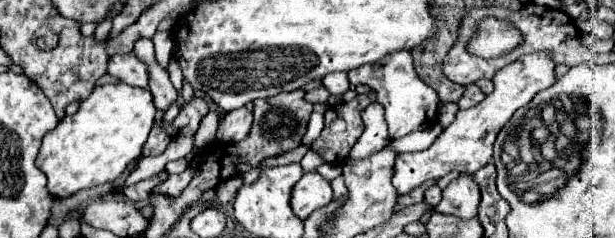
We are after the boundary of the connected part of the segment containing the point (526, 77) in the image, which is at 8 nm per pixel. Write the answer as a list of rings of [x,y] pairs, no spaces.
[[[522,55],[516,63],[506,65],[492,79],[494,91],[486,95],[484,101],[480,101],[476,107],[458,111],[454,121],[440,133],[432,147],[418,153],[398,153],[392,177],[392,185],[396,187],[398,195],[406,195],[424,181],[444,177],[450,171],[474,173],[490,163],[492,145],[498,131],[510,121],[516,109],[528,105],[538,91],[550,87],[554,81],[554,63],[550,63],[550,55]]]

